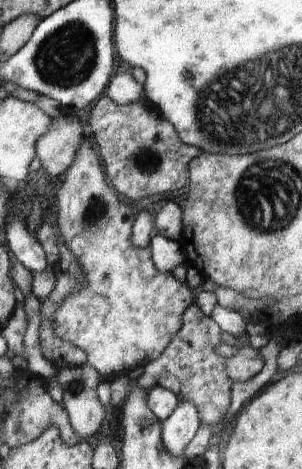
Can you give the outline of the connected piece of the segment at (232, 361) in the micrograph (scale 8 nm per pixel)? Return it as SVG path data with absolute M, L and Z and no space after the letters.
M237 338L243 343L243 347L238 348L237 355L228 357L226 361L226 370L228 376L233 381L249 381L254 375L257 375L263 369L264 360L259 354L259 349L253 348L248 340Z

